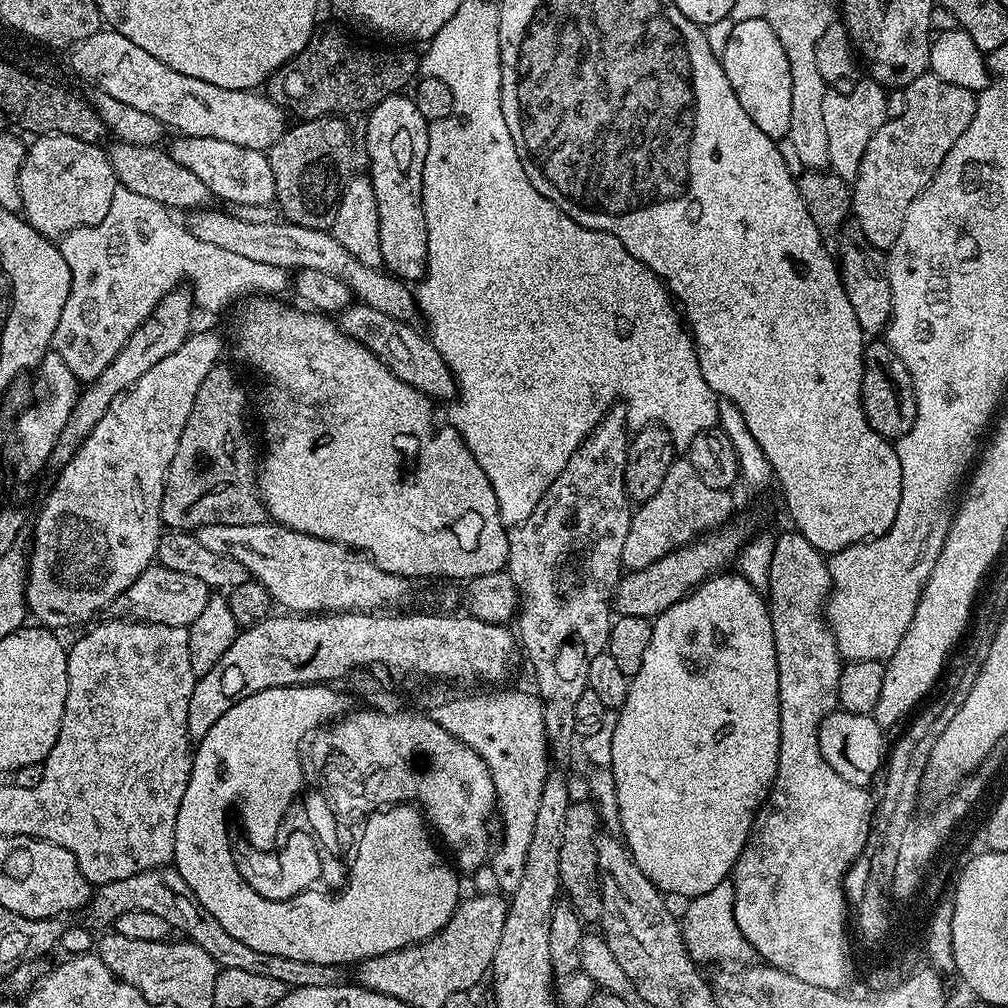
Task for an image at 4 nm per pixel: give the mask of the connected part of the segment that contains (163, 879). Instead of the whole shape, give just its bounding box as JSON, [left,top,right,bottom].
[87,867,261,971]

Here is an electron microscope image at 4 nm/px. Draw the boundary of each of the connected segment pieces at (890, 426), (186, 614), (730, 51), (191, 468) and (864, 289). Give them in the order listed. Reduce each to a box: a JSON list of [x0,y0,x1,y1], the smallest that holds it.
[[860,338,916,441],[110,563,210,628],[722,18,792,141],[160,366,265,530],[838,222,892,338]]

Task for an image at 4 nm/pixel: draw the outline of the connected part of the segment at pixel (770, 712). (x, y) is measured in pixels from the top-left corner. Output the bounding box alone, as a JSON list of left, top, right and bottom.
[611,570,780,898]

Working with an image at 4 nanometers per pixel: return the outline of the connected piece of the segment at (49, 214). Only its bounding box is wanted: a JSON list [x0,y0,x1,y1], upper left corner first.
[19,133,118,240]

